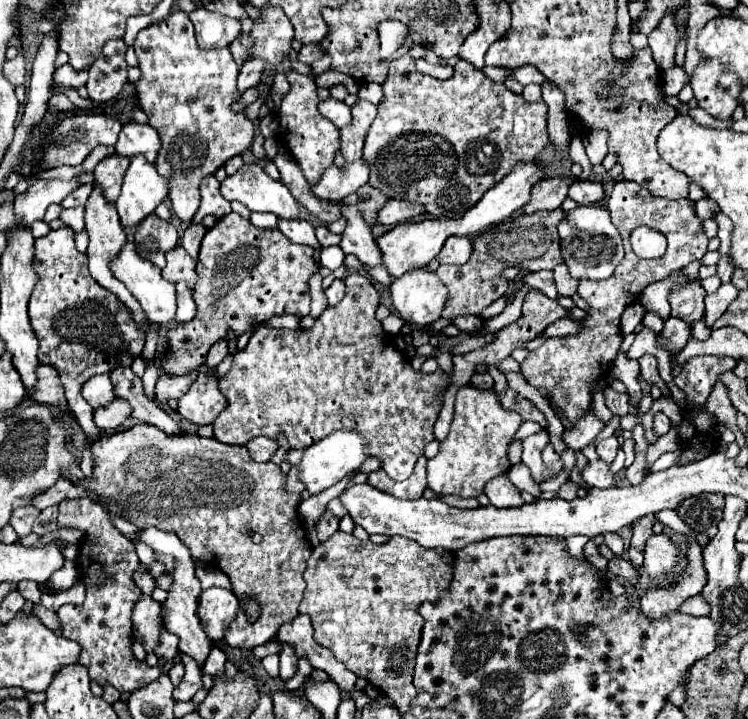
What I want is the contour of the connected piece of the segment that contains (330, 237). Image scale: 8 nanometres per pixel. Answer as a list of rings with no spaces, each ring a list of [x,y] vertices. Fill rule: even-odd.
[[[319,225],[319,227],[315,227],[315,237],[319,239],[319,243],[321,243],[321,247],[329,247],[329,245],[337,245],[339,243],[339,235],[333,235],[325,225]]]

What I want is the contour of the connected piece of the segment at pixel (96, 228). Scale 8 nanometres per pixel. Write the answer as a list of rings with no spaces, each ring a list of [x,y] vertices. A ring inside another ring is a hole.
[[[93,187],[87,203],[85,203],[85,231],[89,235],[89,247],[87,247],[87,257],[89,257],[89,271],[91,271],[91,277],[105,289],[109,289],[111,293],[115,293],[135,315],[135,321],[141,321],[145,319],[145,313],[143,309],[139,307],[137,299],[127,291],[127,287],[117,281],[109,269],[109,261],[121,251],[121,247],[125,245],[125,233],[123,233],[123,227],[119,223],[119,215],[115,211],[115,205],[113,203],[107,203],[107,199],[103,199],[103,191],[99,191],[99,187]]]

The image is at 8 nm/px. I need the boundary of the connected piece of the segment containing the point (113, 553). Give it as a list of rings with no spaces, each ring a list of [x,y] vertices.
[[[87,497],[65,499],[59,503],[57,521],[59,527],[79,529],[83,533],[83,539],[77,545],[79,555],[75,563],[79,569],[79,581],[85,583],[85,601],[81,605],[63,605],[57,611],[63,625],[63,635],[81,645],[79,663],[87,667],[89,677],[99,685],[111,683],[121,693],[131,693],[139,687],[145,687],[161,675],[161,667],[149,667],[145,661],[141,661],[139,675],[139,661],[131,651],[131,615],[135,599],[141,595],[141,589],[133,581],[133,573],[149,571],[149,567],[139,561],[133,543],[111,523],[101,503],[95,503]]]

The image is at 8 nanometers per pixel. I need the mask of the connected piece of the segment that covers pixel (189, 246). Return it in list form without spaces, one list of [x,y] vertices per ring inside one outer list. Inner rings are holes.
[[[191,223],[191,225],[185,229],[185,233],[183,233],[183,237],[181,237],[181,245],[187,249],[187,253],[189,253],[191,257],[197,257],[199,245],[201,245],[201,239],[203,239],[205,231],[207,231],[207,229],[205,229],[201,223]]]

